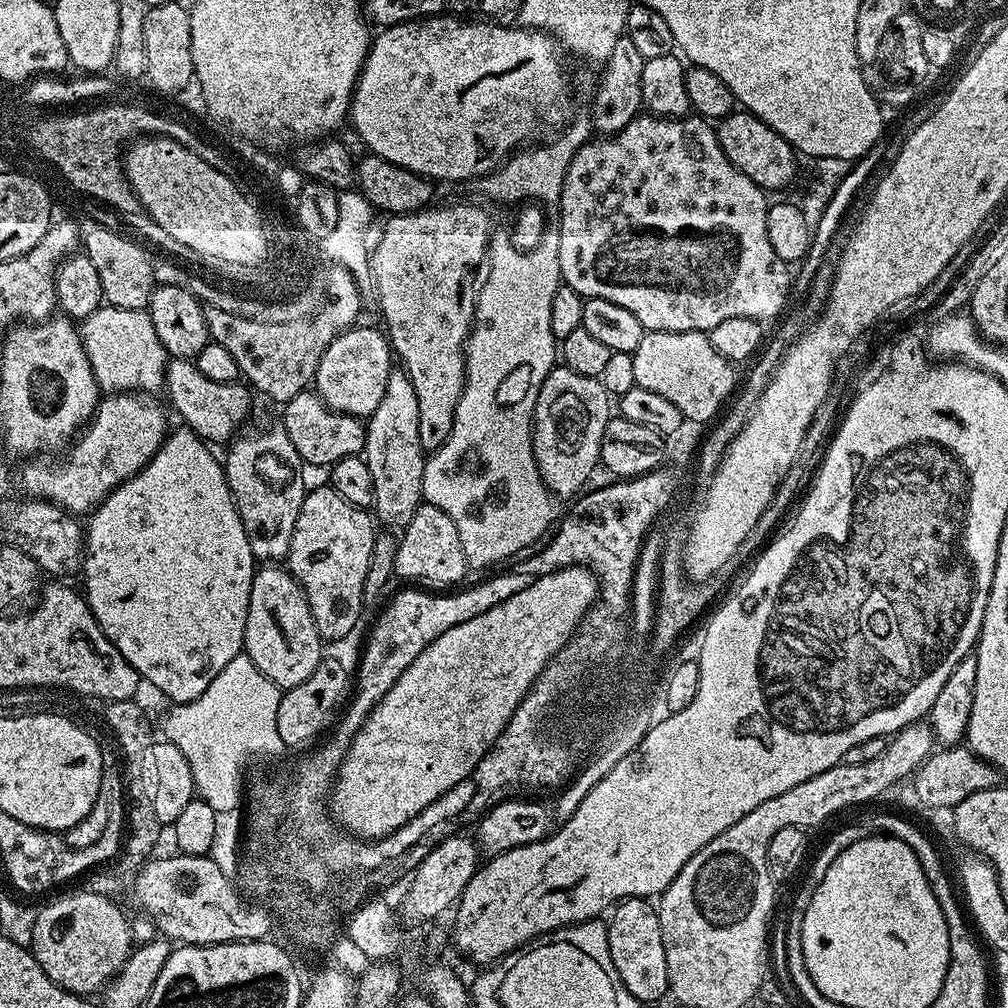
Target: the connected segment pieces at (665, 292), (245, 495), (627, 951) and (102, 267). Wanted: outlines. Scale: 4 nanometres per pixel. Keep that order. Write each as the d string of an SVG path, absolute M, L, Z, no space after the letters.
M639 114L621 132L605 135L603 138L589 139L588 143L582 145L574 154L566 170L562 194L558 201L560 279L570 285L579 296L590 300L606 298L606 302L626 306L626 310L630 310L630 314L634 314L634 318L638 318L638 322L642 322L644 329L650 332L708 333L714 326L718 326L718 322L726 322L726 318L775 321L789 303L790 293L794 288L794 276L789 265L785 264L782 258L778 258L778 254L774 254L774 246L770 246L770 237L766 235L766 214L770 200L764 196L767 196L765 189L758 187L750 178L746 178L746 174L742 174L742 170L738 170L738 166L734 166L730 158L726 158L716 137L715 127L703 116L689 114L673 118Z
M283 426L246 432L237 435L227 445L228 457L222 460L226 482L242 518L253 557L260 562L280 562L290 550L294 522L298 522L298 510L302 510L306 495L305 469L298 450L294 450L294 442L290 442Z
M630 896L611 909L612 920L607 921L610 962L614 962L618 978L622 978L622 986L630 990L630 994L634 994L634 998L644 1006L669 995L666 946L662 946L660 913L648 904L651 903L647 899Z
M92 228L83 233L82 252L94 262L98 269L98 278L102 282L102 294L111 307L126 310L147 309L153 288L157 287L156 272L152 269L152 260L148 257L149 249L143 243L127 240L108 228Z

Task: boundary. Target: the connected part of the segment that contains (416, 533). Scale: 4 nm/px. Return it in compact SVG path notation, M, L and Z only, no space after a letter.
M424 502L417 508L410 518L410 522L399 533L396 545L396 557L394 558L394 570L399 579L404 579L409 585L425 590L452 590L461 583L464 572L469 571L466 562L466 554L462 550L462 538L458 538L458 529L454 527L454 521L450 514L438 510L438 506Z

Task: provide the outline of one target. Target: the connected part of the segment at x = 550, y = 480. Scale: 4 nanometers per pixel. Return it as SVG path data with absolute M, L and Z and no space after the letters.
M563 366L553 367L542 382L532 415L532 449L540 476L553 497L575 497L598 468L602 434L610 419L608 401L610 395L600 378L574 374Z

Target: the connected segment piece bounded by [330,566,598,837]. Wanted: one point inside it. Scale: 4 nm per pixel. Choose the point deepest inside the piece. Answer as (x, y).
(455, 699)

